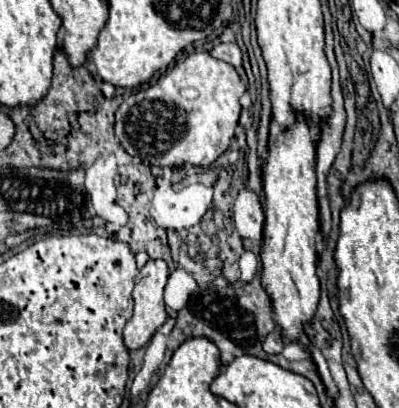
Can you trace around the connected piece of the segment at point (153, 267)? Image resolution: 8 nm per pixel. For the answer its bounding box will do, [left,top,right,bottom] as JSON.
[123,259,169,351]

